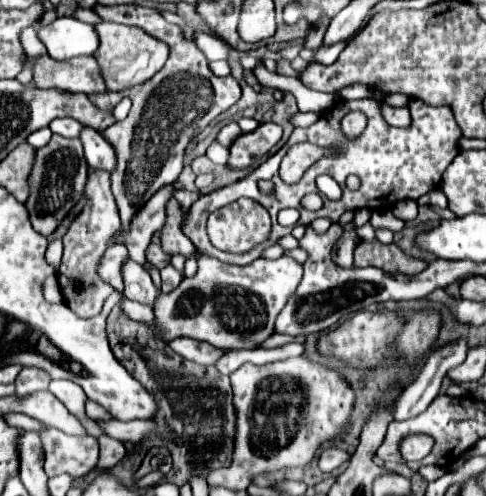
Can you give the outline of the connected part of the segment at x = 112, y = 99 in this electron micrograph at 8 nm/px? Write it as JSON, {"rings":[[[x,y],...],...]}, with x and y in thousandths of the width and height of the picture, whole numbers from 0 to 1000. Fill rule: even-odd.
{"rings":[[[222,179],[214,188],[198,188],[185,194],[185,202],[198,210],[198,214],[206,214],[206,218],[230,218],[230,214],[239,214],[251,198],[243,194],[243,190],[226,190],[228,183]]]}

